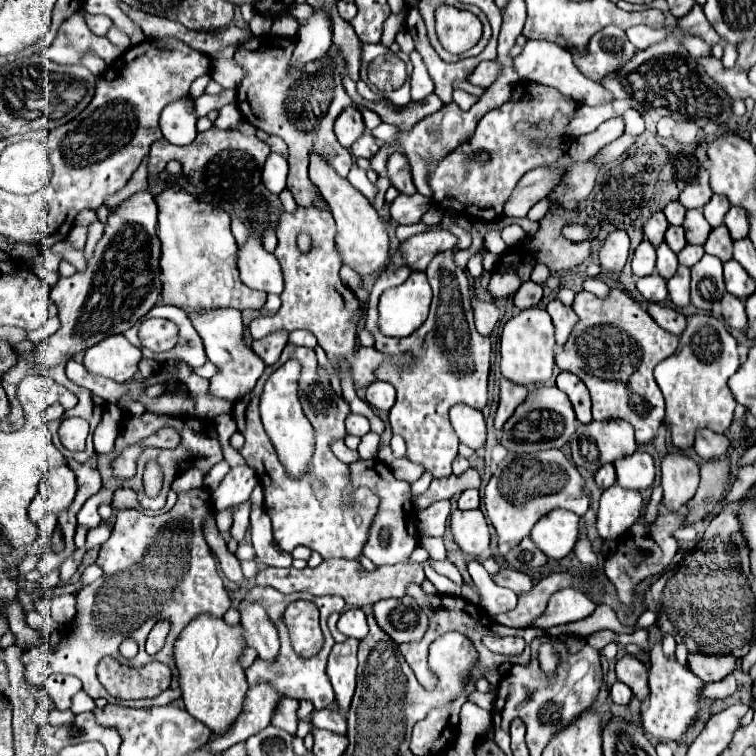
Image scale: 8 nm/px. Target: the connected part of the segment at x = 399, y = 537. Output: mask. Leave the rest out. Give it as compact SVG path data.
M372 458L372 460L358 460L350 464L350 486L354 488L368 486L382 500L380 510L374 518L374 528L370 530L370 538L364 546L364 556L370 558L376 566L410 562L410 554L418 546L416 508L410 504L410 484L394 478L392 470L384 462Z

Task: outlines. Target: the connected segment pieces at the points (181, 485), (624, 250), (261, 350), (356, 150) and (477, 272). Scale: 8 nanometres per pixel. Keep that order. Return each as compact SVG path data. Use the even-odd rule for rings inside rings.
M190 468L190 470L186 470L184 474L180 474L180 476L174 480L172 488L174 488L176 492L180 492L180 490L190 490L190 488L200 488L202 482L204 482L204 472L198 470L198 468Z
M614 230L606 236L602 248L600 248L600 264L608 272L620 272L628 258L630 240L624 230Z
M278 332L278 334L270 334L266 338L260 338L260 340L252 340L250 348L264 360L266 366L270 366L270 364L278 362L286 342L288 342L288 332Z
M364 132L354 144L352 144L352 148L350 148L350 152L356 156L356 158L372 158L376 152L378 152L378 144L376 144L376 138L372 136L372 134L368 134L368 132Z
M476 254L476 256L472 256L470 260L468 260L468 266L466 266L466 270L470 272L470 276L474 278L474 280L478 280L480 276L482 276L482 256L480 254Z

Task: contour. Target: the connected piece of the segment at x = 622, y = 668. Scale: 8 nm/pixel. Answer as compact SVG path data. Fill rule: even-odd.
M630 654L622 656L616 662L616 678L620 682L624 682L634 692L634 696L638 696L640 700L644 700L646 694L650 692L648 690L648 672L646 672L644 662L640 662L638 658L634 658Z

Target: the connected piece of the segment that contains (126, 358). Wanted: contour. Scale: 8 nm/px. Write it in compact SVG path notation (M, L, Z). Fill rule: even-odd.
M114 334L86 350L84 366L92 374L106 376L114 382L128 382L138 372L140 360L140 348L132 346L122 334Z

